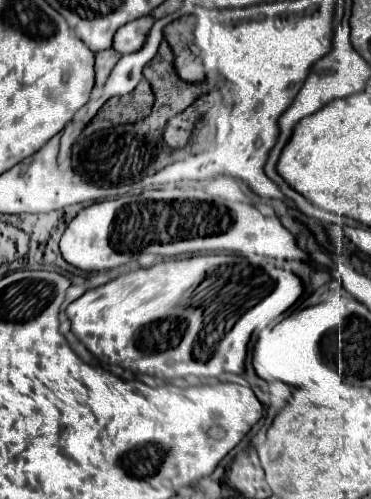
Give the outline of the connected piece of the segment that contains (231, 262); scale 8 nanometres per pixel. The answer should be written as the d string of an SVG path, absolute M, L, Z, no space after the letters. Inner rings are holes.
M201 254L201 256L193 256L193 258L181 258L181 260L167 260L167 262L159 262L155 266L149 268L139 268L135 272L129 274L121 274L115 280L93 288L89 292L85 292L81 298L77 298L75 302L71 302L67 306L67 318L71 322L71 330L77 336L77 340L93 354L97 356L101 362L107 364L119 364L121 368L129 368L135 374L147 374L153 378L161 378L161 380L177 380L177 378L185 378L185 376L199 376L199 378L219 378L221 374L243 374L245 370L245 354L247 354L247 344L251 338L251 332L259 326L259 324L267 324L273 318L277 318L279 314L283 314L291 304L295 304L295 300L301 296L303 286L301 280L287 270L279 270L273 264L263 264L263 266L253 266L249 264L245 258L241 256L233 256L233 254Z

